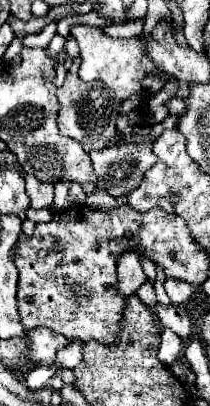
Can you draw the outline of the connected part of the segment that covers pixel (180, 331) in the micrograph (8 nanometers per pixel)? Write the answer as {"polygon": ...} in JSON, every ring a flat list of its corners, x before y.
{"polygon":[[156,305,156,313,158,313,158,319,164,327,172,329,178,337,182,337,184,341,190,341,192,339,192,321,186,313,184,307,162,307,162,305]]}

